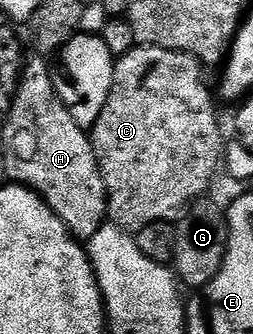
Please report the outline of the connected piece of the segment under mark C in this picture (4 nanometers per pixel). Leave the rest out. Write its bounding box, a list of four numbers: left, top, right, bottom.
[91,45,223,231]

